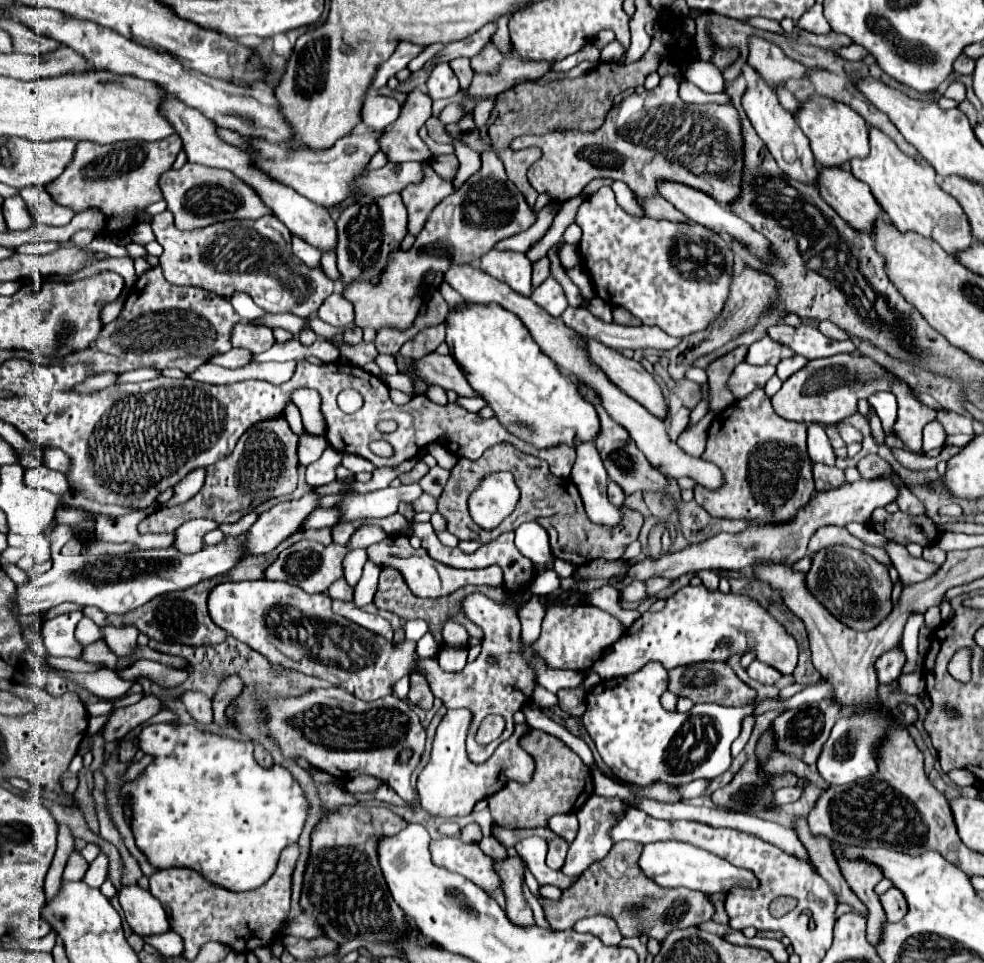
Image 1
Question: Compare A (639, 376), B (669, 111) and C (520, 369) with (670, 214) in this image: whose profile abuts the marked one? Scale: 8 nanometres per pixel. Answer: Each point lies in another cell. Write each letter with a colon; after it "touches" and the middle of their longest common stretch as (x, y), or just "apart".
A: apart
B: touches (649, 197)
C: apart

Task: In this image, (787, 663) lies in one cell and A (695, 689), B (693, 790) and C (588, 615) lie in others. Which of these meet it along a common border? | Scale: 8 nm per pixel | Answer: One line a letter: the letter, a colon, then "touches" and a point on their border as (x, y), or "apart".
A: touches (697, 662)
B: apart
C: touches (606, 648)

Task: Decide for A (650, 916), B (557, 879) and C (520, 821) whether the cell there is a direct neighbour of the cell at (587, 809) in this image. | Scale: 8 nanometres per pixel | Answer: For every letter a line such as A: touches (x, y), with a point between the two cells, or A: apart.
A: touches (596, 862)
B: touches (566, 874)
C: touches (584, 802)

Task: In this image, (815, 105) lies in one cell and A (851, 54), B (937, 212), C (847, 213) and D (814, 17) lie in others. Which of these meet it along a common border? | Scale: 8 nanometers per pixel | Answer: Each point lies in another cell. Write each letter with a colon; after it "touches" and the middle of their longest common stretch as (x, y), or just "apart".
A: apart
B: touches (868, 147)
C: touches (830, 168)
D: apart

